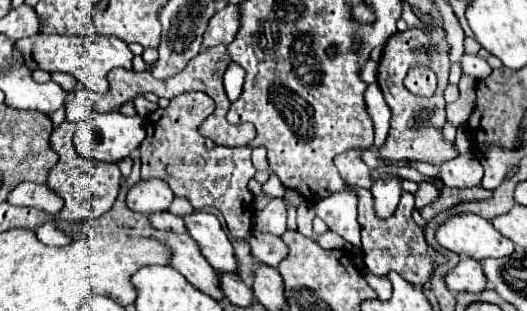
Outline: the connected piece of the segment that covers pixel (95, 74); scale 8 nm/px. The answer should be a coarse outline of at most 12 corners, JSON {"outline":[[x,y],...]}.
{"outline":[[44,35],[16,41],[30,69],[74,75],[108,93],[108,71],[132,68],[118,37]]}

